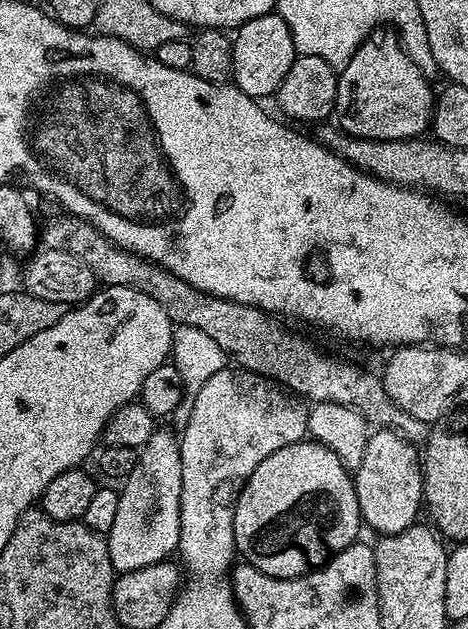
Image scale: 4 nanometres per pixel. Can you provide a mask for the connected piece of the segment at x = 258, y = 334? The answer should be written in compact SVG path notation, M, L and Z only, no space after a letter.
M59 213L56 219L49 220L44 227L42 224L41 243L48 251L73 253L77 261L85 261L85 265L89 265L100 284L137 289L137 293L153 297L153 301L157 301L157 305L165 309L172 324L201 329L201 333L213 337L213 341L217 341L217 345L221 345L221 349L228 356L236 355L239 358L238 366L242 370L266 375L286 390L311 403L349 405L362 413L372 428L395 431L416 445L426 440L428 424L397 409L397 405L389 401L382 378L378 374L370 375L355 363L346 363L343 359L334 359L331 355L322 355L321 352L306 347L279 324L282 322L277 321L276 316L260 307L241 305L232 299L222 299L201 289L193 289L193 285L181 281L181 277L169 273L165 268L134 255L132 251L121 249L109 237L102 235L93 224L76 215Z

